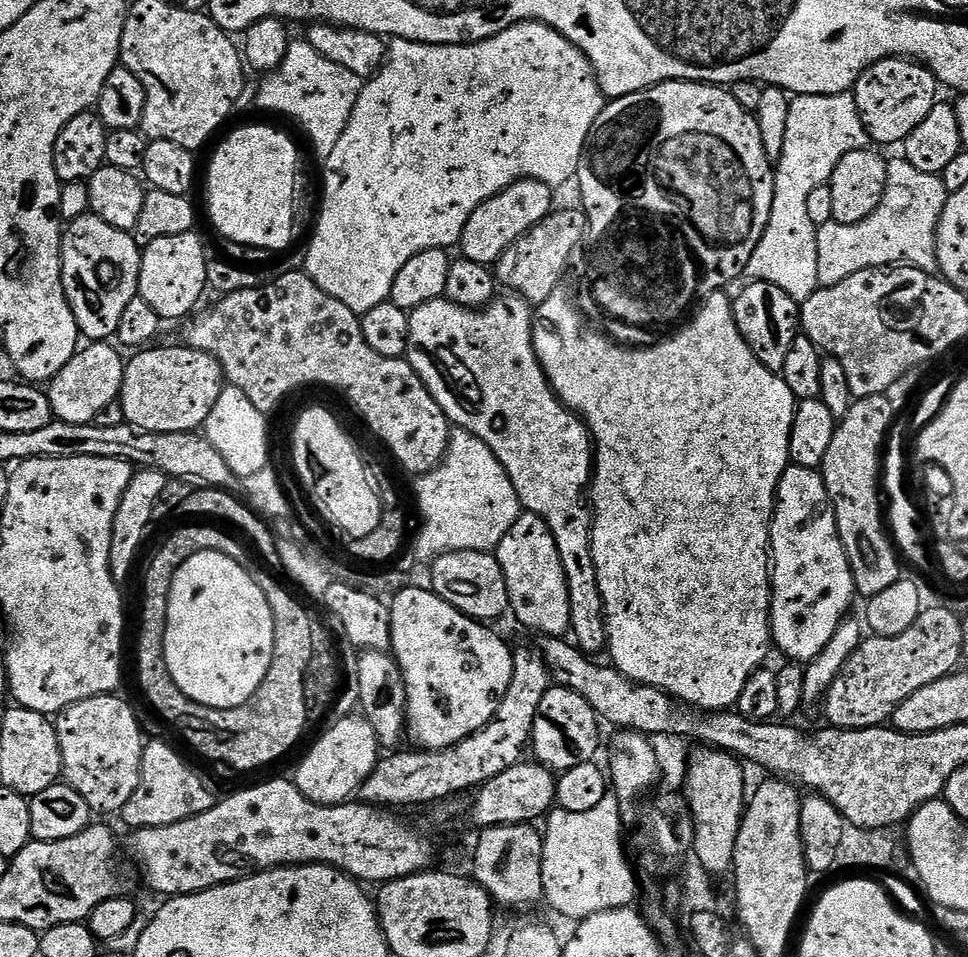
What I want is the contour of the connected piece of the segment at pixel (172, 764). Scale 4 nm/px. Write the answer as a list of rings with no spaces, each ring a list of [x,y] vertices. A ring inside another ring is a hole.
[[[149,739],[142,754],[138,790],[134,790],[130,802],[126,802],[122,819],[132,830],[170,826],[210,810],[217,802],[218,796],[208,789],[207,782],[166,741]]]

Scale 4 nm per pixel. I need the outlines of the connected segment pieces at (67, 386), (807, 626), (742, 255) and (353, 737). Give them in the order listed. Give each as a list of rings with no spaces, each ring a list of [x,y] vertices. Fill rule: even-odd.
[[[92,342],[81,347],[76,356],[60,368],[60,373],[52,377],[46,391],[55,419],[75,424],[90,424],[103,408],[117,403],[124,381],[126,360],[125,357],[120,357],[112,346],[108,342]]]
[[[789,463],[787,470],[782,474],[780,485],[776,491],[776,508],[772,512],[770,567],[772,569],[772,643],[777,649],[780,647],[788,655],[789,661],[807,662],[813,660],[822,650],[822,646],[826,646],[826,642],[830,642],[830,638],[834,638],[834,630],[838,630],[838,626],[849,615],[848,607],[852,604],[852,596],[857,595],[856,583],[852,577],[852,567],[848,561],[846,550],[842,546],[842,538],[838,534],[838,522],[834,514],[832,499],[824,485],[823,475],[815,468],[803,468],[798,464]]]
[[[667,80],[664,84],[655,84],[654,87],[641,92],[609,99],[604,105],[602,114],[598,114],[588,135],[588,144],[584,148],[584,156],[580,160],[579,180],[581,200],[579,203],[582,205],[584,215],[588,217],[588,230],[593,237],[595,235],[601,236],[601,238],[607,237],[613,231],[617,221],[629,210],[652,214],[664,202],[669,216],[667,219],[674,222],[702,269],[698,292],[704,298],[707,298],[712,292],[725,291],[729,287],[727,284],[734,283],[736,279],[739,281],[743,277],[746,262],[750,262],[750,254],[754,254],[754,246],[758,246],[758,242],[766,230],[766,222],[770,222],[770,206],[774,202],[774,164],[766,154],[762,134],[758,134],[758,122],[755,115],[747,112],[742,106],[738,106],[738,102],[734,102],[731,91],[714,84],[702,84],[690,80]]]
[[[363,715],[348,716],[328,728],[316,740],[316,745],[304,756],[304,761],[296,768],[294,782],[306,798],[316,804],[342,804],[351,801],[359,793],[361,786],[376,769],[376,761],[381,759],[380,739],[374,734],[374,726]]]

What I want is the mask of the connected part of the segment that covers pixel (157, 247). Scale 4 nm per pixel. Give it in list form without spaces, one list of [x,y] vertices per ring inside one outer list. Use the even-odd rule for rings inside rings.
[[[193,230],[171,238],[154,238],[154,242],[143,245],[138,295],[158,310],[161,321],[182,319],[206,293],[210,256],[204,253],[204,240],[198,233]]]

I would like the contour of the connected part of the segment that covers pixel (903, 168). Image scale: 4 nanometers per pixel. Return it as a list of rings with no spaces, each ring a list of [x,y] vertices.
[[[903,158],[888,160],[888,181],[886,190],[882,194],[882,202],[862,222],[857,224],[821,224],[816,229],[818,238],[818,282],[821,288],[829,288],[846,278],[850,274],[858,274],[862,270],[871,268],[894,268],[907,266],[917,268],[932,274],[938,269],[938,254],[936,253],[936,231],[938,222],[942,218],[942,210],[946,206],[950,193],[946,190],[943,179],[934,174],[922,174],[915,166]]]

